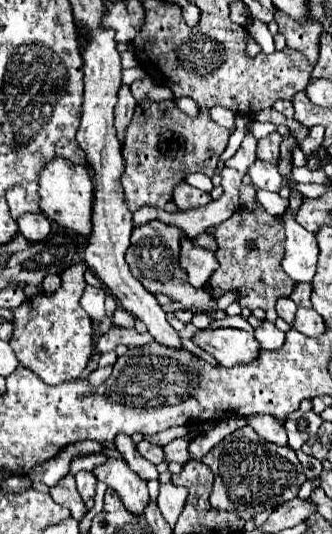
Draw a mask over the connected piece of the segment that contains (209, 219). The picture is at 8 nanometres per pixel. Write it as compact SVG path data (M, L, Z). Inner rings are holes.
M224 168L222 182L224 182L224 194L218 200L206 204L204 208L190 210L190 212L166 212L160 208L142 206L134 212L134 226L150 222L150 220L160 220L160 222L176 224L178 228L184 230L188 238L196 238L198 234L222 224L232 212L240 208L238 188L242 184L242 176L238 174L238 170Z

